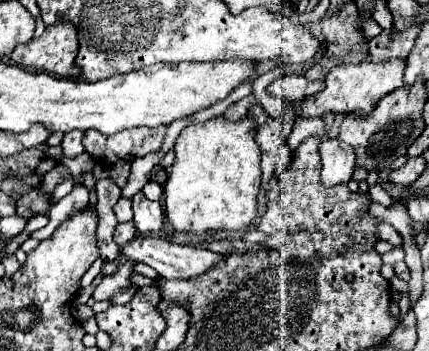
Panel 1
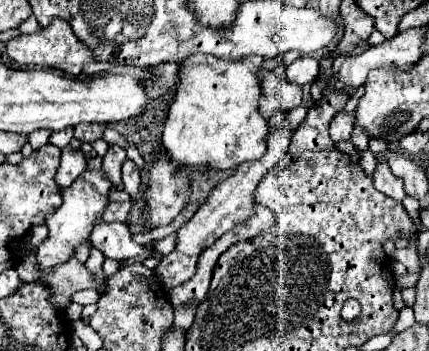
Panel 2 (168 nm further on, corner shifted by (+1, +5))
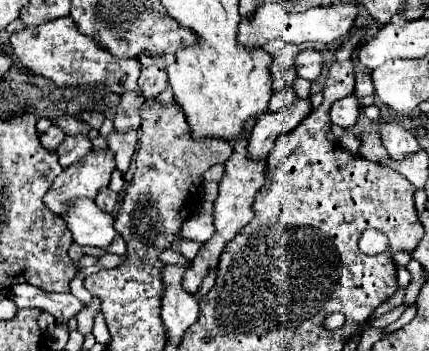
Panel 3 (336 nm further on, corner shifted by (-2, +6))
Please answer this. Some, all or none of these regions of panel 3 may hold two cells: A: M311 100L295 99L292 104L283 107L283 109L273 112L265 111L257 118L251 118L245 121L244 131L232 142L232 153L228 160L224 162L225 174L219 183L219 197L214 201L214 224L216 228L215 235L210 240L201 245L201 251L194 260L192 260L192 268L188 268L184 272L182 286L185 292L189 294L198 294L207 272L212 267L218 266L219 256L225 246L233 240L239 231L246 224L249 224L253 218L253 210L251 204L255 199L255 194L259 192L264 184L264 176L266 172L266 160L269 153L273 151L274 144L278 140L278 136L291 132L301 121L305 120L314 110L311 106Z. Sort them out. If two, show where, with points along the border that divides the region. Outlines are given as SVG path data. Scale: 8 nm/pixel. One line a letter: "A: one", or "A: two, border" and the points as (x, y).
A: two, border (257, 118), (249, 132), (246, 147), (248, 153), (254, 159), (265, 161)

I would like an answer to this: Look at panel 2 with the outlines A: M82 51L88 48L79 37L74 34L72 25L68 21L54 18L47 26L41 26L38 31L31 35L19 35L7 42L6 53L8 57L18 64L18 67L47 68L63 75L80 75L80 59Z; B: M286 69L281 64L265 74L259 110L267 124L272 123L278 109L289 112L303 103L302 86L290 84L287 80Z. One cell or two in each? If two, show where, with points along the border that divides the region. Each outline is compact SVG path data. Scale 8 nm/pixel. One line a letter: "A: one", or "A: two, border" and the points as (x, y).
A: one
B: one

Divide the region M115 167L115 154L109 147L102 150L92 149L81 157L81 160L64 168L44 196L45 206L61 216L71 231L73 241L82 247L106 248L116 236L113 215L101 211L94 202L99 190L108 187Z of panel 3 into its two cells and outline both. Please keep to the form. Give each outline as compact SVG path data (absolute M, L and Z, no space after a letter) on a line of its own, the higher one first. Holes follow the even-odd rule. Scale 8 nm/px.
M109 147L90 150L53 180L53 185L44 196L45 206L60 215L70 200L94 200L101 188L108 187L115 167L115 154Z
M89 198L70 200L60 216L71 231L73 241L82 247L106 248L116 236L113 215L101 211Z

